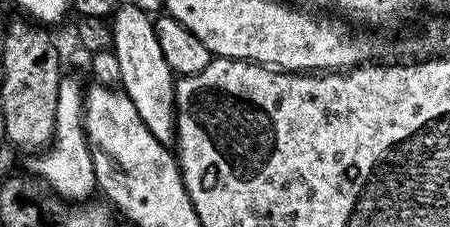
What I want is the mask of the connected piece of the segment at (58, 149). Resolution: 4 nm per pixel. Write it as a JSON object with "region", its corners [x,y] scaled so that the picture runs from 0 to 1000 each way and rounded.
{"region":[[[156,326],[140,330],[129,401],[129,480],[124,485],[124,555],[120,612],[109,652],[69,683],[64,753],[82,789],[116,833],[127,863],[158,890],[198,881],[218,828],[213,749],[200,674],[200,630],[191,604],[191,559],[182,533],[187,489],[187,370]]]}

